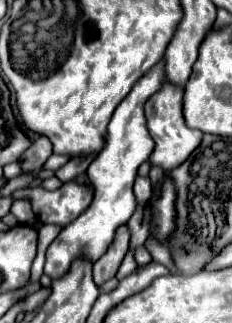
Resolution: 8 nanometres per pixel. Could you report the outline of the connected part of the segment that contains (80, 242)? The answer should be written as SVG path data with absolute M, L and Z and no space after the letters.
M165 60L155 64L139 82L133 84L129 94L119 102L115 108L109 124L107 124L107 136L105 136L105 148L99 152L99 156L89 164L87 176L95 188L95 196L91 206L73 222L67 224L59 236L51 242L47 248L47 262L45 262L45 274L49 274L53 280L61 278L71 266L71 262L77 256L89 256L91 262L95 262L113 242L113 234L117 226L127 224L131 214L135 212L135 196L133 196L133 182L137 178L137 168L149 160L155 144L153 138L145 126L145 102L157 94L165 80Z

